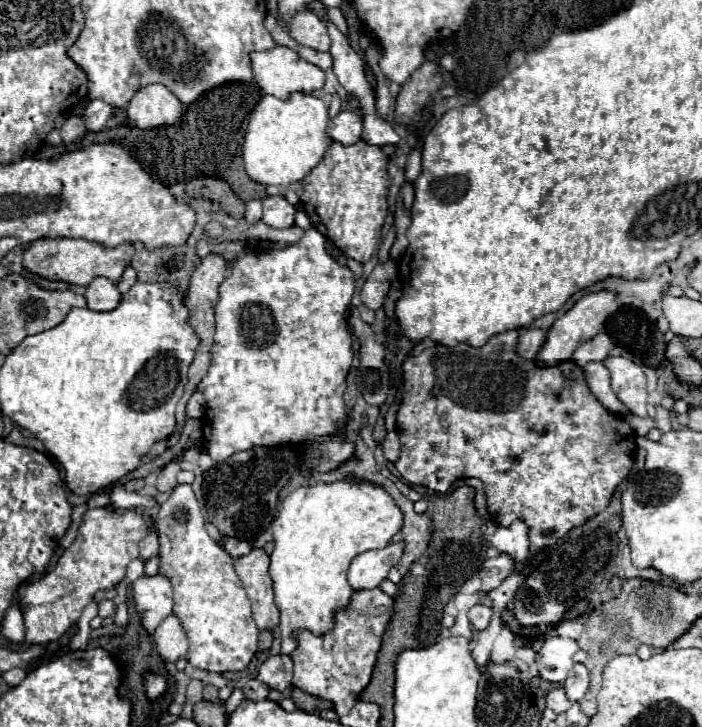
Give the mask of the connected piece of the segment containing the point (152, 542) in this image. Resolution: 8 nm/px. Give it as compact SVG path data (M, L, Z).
M148 532L146 538L140 542L140 560L146 562L158 554L158 534Z

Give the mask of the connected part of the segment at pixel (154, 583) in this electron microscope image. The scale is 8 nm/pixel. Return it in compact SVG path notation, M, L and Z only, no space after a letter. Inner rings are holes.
M142 576L134 582L134 604L142 626L152 634L172 614L172 584L166 576Z

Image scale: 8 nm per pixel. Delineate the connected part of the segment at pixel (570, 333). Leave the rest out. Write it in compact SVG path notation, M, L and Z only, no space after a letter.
M602 290L602 292L590 292L590 294L584 294L576 304L574 308L570 308L564 316L560 316L552 328L548 330L548 338L546 338L546 344L542 346L542 350L538 352L536 356L536 362L540 366L556 366L558 362L564 362L564 360L570 360L572 352L586 340L594 338L598 332L602 332L604 328L604 322L610 314L614 314L616 310L620 308L620 302L618 302L618 294L616 292L608 292L608 290Z

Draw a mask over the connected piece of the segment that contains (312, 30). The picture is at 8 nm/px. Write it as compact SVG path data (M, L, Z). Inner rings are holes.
M310 10L298 12L296 16L292 16L288 26L290 26L290 36L300 46L308 46L320 52L330 50L330 36L328 36L326 24L314 12Z

